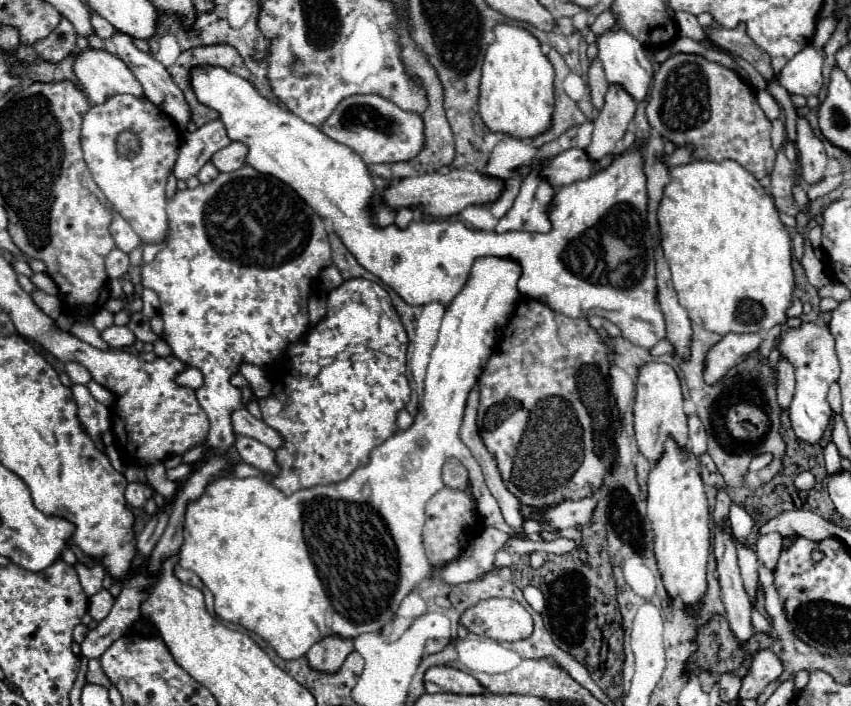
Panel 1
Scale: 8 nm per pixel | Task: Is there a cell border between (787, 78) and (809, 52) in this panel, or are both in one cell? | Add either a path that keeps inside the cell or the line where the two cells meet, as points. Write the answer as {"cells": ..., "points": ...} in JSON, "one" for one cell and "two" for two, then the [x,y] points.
{"cells":"one","points":[[792,81]]}

